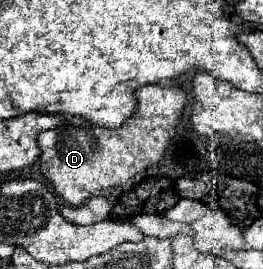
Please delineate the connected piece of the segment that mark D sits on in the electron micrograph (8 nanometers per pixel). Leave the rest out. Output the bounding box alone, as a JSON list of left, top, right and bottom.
[40,84,188,206]

